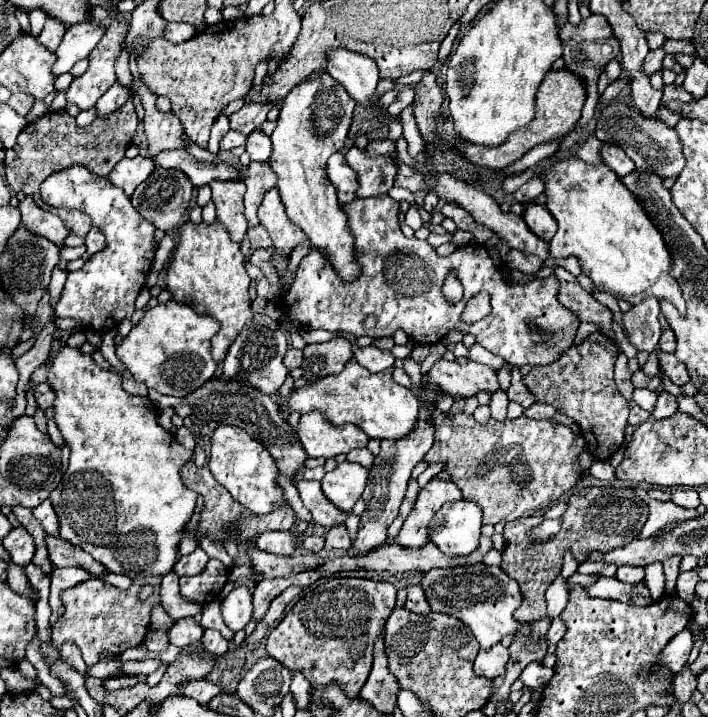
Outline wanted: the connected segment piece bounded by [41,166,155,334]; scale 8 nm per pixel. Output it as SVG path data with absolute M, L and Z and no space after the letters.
M73 166L51 174L41 184L41 198L51 208L69 208L89 214L93 224L99 226L107 238L105 250L91 256L81 270L67 276L63 294L55 306L55 314L79 320L85 328L101 334L117 328L123 318L131 318L135 312L135 298L139 296L151 270L151 262L155 258L155 226L137 214L123 190L113 186L107 178L93 176L85 166Z

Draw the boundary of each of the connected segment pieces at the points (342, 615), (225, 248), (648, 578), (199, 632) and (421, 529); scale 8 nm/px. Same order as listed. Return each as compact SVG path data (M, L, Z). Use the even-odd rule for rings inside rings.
M329 578L325 582L313 584L301 600L289 610L289 614L277 624L275 630L269 632L265 640L265 650L271 658L287 666L291 672L303 672L303 676L311 682L313 688L327 686L337 682L347 698L359 698L359 690L363 688L367 674L373 662L373 644L379 638L393 606L395 606L397 590L389 582L373 582L365 578Z
M187 220L179 230L179 244L169 260L165 282L165 288L171 292L175 302L191 298L199 312L217 316L221 328L211 340L211 352L215 362L223 362L235 334L239 334L245 322L253 316L249 302L251 278L245 270L245 256L241 254L239 244L229 238L227 228L217 220L211 224L193 224Z
M651 563L645 567L644 581L649 588L653 602L661 600L664 594L665 576L663 567L657 567L658 563Z
M181 618L177 620L171 630L167 632L169 642L177 648L185 648L189 644L197 644L203 636L203 628L193 618Z
M431 478L427 486L419 490L417 502L407 516L397 542L405 548L419 548L429 540L429 522L433 514L447 502L461 500L461 490L453 482Z

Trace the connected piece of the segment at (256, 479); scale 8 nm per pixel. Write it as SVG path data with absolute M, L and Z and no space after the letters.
M217 426L211 436L211 456L209 468L215 480L229 490L229 494L255 514L269 514L277 506L287 506L281 490L275 486L275 476L279 474L271 454L263 444L253 440L247 432L237 426Z

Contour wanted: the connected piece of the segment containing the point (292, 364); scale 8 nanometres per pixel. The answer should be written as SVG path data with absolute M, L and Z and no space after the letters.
M291 348L291 350L287 350L287 354L285 354L285 366L291 370L291 368L299 368L301 366L301 362L303 362L303 352L301 350L295 350L295 348Z

